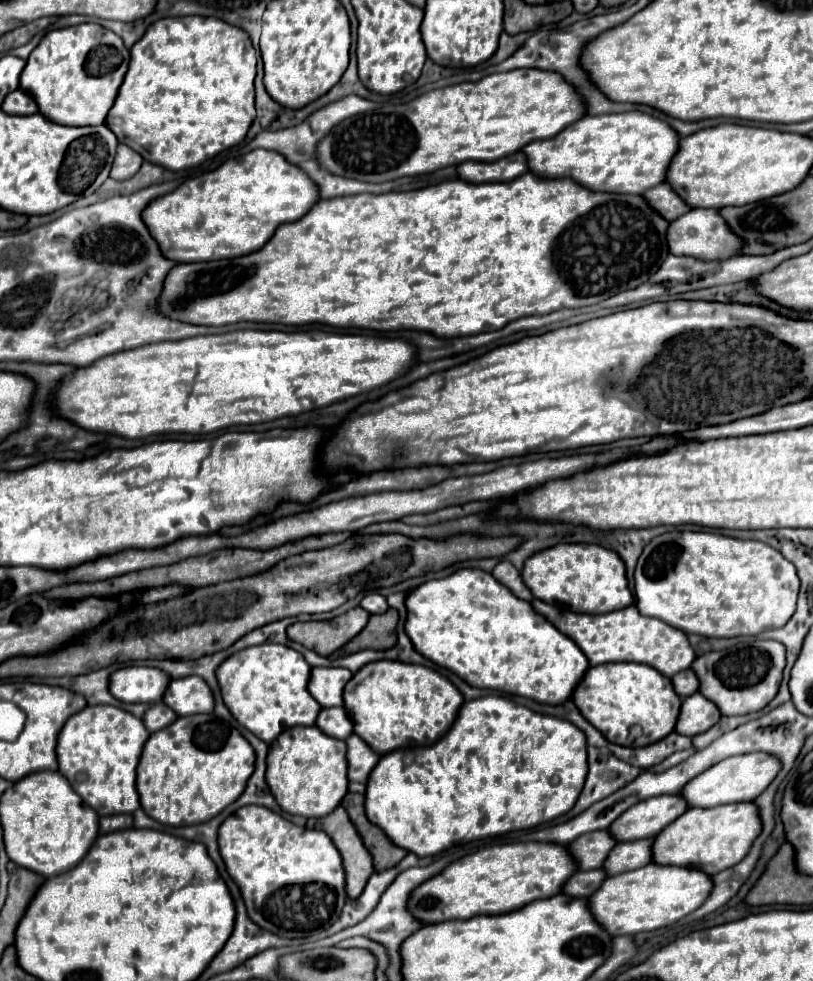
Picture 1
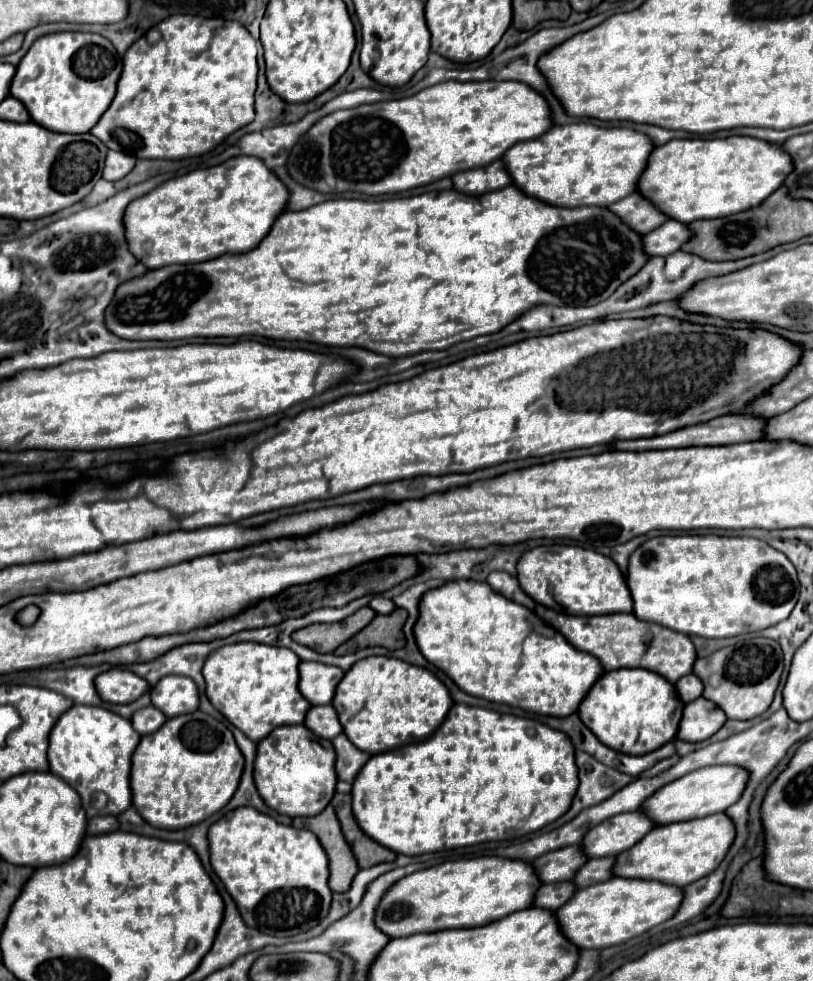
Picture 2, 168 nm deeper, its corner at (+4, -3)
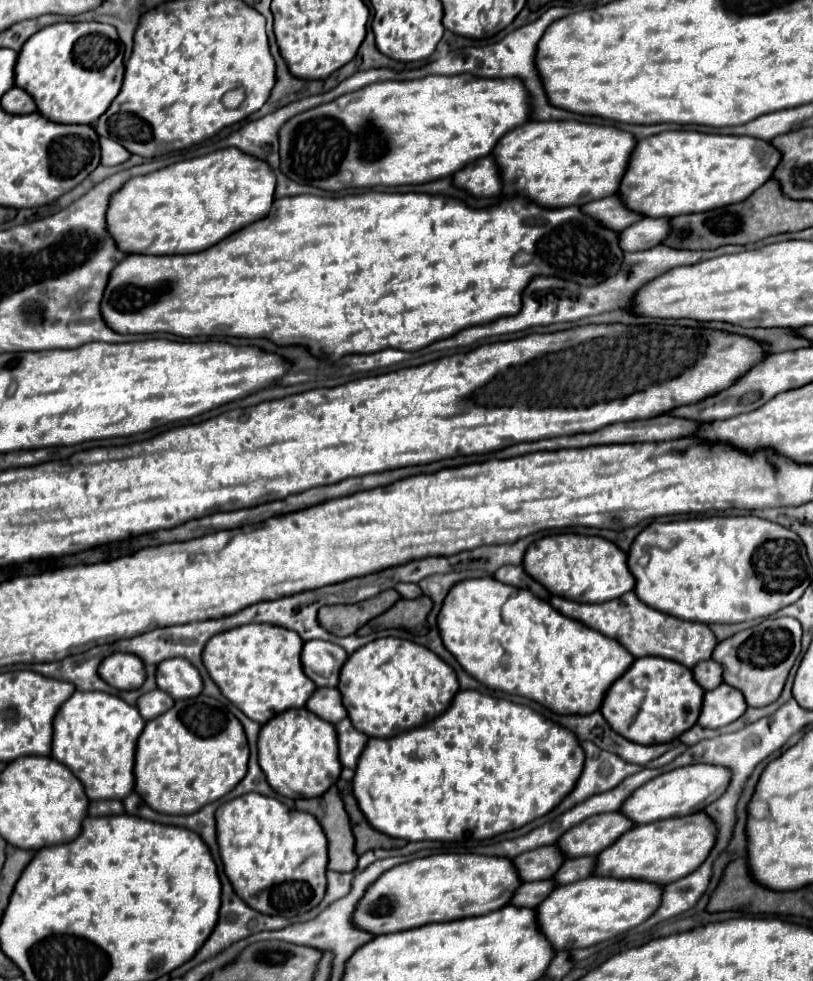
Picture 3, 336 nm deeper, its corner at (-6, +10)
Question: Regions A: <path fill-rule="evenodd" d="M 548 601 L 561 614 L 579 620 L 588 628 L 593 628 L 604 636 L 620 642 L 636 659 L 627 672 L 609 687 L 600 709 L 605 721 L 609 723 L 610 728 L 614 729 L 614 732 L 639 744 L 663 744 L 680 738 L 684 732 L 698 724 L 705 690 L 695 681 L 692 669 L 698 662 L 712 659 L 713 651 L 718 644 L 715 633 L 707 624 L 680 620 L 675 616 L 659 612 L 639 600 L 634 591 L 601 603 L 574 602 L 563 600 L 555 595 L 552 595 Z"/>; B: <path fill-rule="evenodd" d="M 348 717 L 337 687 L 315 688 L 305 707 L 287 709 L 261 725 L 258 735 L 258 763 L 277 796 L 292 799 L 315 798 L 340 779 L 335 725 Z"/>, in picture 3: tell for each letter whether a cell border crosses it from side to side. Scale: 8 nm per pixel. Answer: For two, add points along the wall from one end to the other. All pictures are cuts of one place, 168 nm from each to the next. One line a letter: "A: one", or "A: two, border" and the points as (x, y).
A: two, border (636, 659), (641, 656), (654, 655), (673, 659), (692, 668)
B: two, border (306, 706), (309, 711), (313, 711), (320, 718), (333, 724)

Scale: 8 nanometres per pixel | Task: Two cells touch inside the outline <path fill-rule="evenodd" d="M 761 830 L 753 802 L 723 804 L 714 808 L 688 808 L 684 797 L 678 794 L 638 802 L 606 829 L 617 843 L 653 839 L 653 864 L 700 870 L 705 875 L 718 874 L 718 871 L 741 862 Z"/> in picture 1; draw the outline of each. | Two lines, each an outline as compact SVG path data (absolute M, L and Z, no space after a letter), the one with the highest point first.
M678 794L649 798L625 810L606 831L617 843L654 839L687 810L684 797Z
M753 802L723 804L714 808L688 808L653 839L652 862L659 866L700 870L705 875L718 874L718 871L741 862L761 830Z

